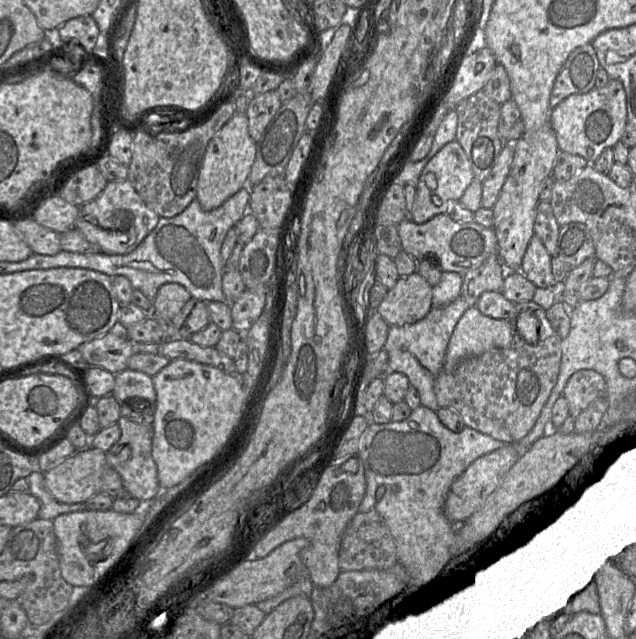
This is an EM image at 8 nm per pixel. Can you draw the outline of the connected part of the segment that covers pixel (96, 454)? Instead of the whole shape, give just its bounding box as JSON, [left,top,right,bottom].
[44,445,107,503]

